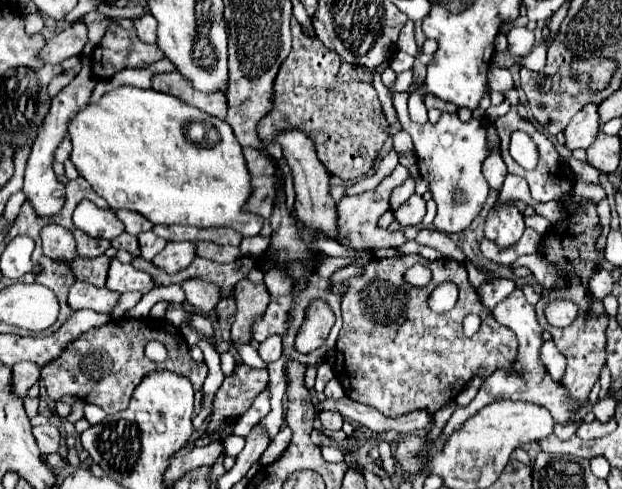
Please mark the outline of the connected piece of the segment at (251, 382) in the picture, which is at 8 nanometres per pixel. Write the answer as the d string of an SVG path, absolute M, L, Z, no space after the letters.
M238 365L234 375L226 377L216 393L210 425L204 435L214 433L214 429L228 417L240 417L250 409L256 395L268 385L268 369L252 369L248 365Z

